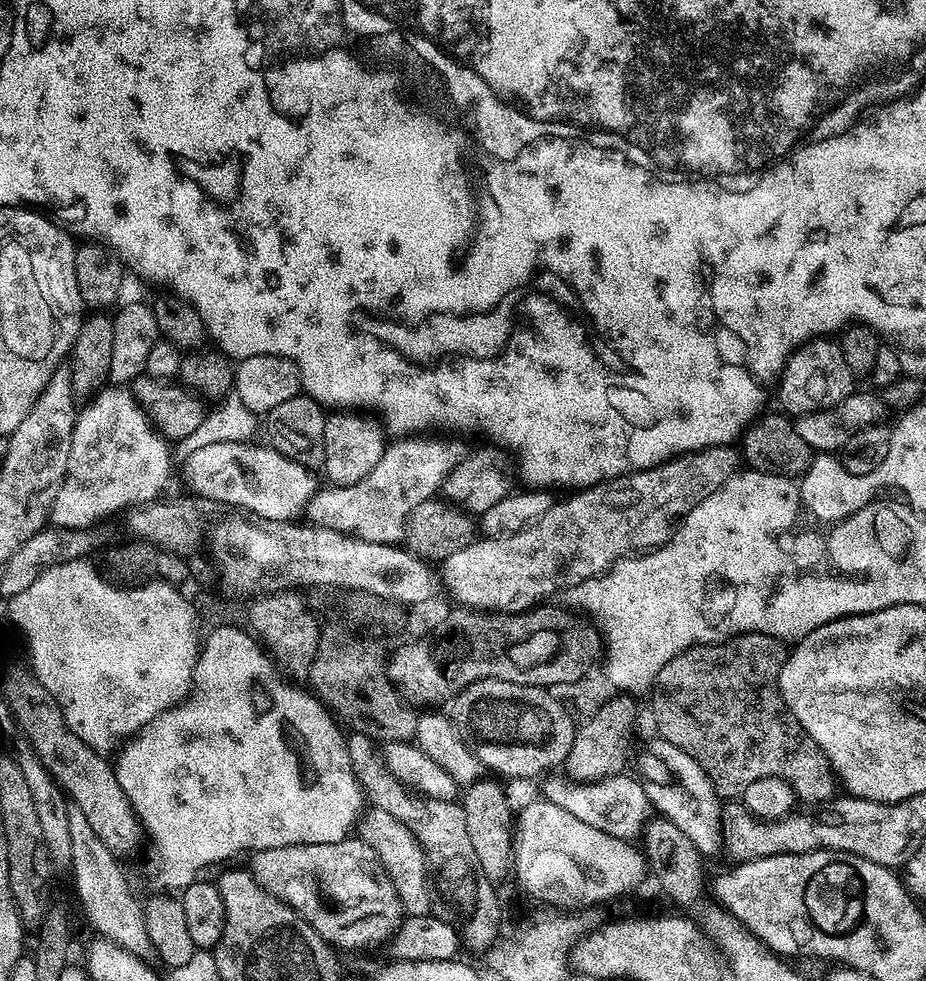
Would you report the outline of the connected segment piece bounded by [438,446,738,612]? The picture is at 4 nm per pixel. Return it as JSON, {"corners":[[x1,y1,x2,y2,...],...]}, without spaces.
{"corners":[[717,446,715,448,704,448,700,452,685,452,683,456,676,456,672,460,667,460,665,464,659,464,653,468,644,468,640,472,629,472,627,476,615,476,613,480,605,480,603,484,594,484,591,488,573,491,571,494,565,495,568,496,565,500,557,499,553,503,552,508,546,510,546,514,539,516,534,523,527,524,521,532,515,532,509,536,476,538,462,550,457,550,454,554,450,554,450,558,446,558,439,565,439,579,440,576,444,579,445,590,456,599,455,603,457,605,474,608,481,612,527,612,529,608,539,605,545,598,551,597,548,595,551,592,558,591,559,588,565,588,566,590,571,586,579,586,584,580,588,580,592,576,599,576,601,572,615,564,617,560,629,554,658,548,666,543,676,533,677,527,680,521,683,520,684,515,690,510,694,510,694,506,698,506,698,502,710,498,710,494,714,494,714,490,721,488,737,471,736,456,731,452,732,450,728,446]]}

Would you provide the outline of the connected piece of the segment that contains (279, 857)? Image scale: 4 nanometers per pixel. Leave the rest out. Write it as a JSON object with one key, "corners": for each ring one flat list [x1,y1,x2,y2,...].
{"corners":[[359,838,329,844,299,844,252,852,252,877,286,902,333,949,387,941,402,919,400,900,376,852]]}

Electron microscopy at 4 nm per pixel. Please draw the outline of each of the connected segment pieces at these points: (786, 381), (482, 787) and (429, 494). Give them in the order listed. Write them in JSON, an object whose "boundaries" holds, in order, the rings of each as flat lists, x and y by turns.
{"boundaries":[[[817,338,808,341,793,352,784,374,778,381,780,404,785,413,799,418,811,412,821,412,830,406,838,406,854,391,854,377,850,366,846,366,846,357,842,355,839,343,832,338]],[[491,778,467,785,462,792,462,807,466,814,466,831,470,834,470,843,474,845,482,870,493,886,500,886,514,872,514,810,512,814,503,788]],[[400,438,385,447,378,466,357,484,324,486,308,499,307,523,355,534,359,540,396,544,406,536,408,515,422,502,433,499,444,483,446,463,440,456,428,452,424,438]]]}

